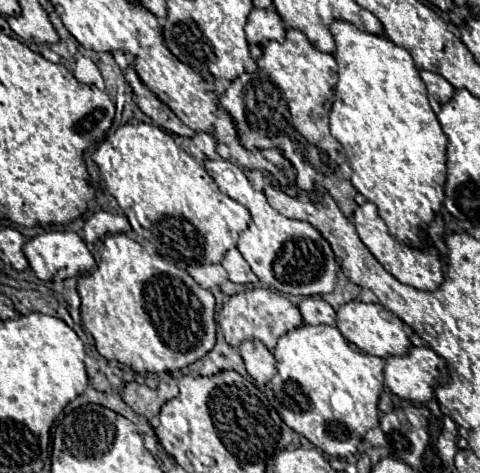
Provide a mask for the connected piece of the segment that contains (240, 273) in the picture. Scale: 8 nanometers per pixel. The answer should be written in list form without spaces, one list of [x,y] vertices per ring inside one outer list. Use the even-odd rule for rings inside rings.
[[[236,248],[226,252],[226,256],[222,260],[222,266],[226,268],[230,280],[236,282],[236,284],[254,284],[254,282],[258,282],[256,274],[250,270],[248,262],[242,258],[242,254]]]

